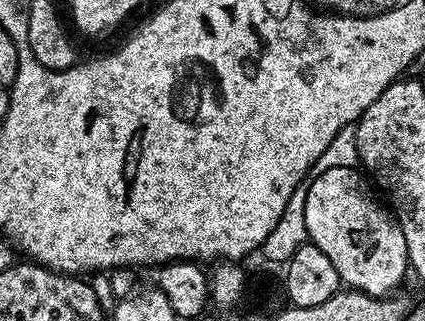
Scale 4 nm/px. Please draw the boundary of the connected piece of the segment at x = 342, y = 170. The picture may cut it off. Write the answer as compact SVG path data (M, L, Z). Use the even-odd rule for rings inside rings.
M337 165L331 169L321 170L317 175L319 177L314 182L311 180L306 185L304 223L307 238L316 247L320 247L320 251L324 251L328 259L332 259L332 267L336 267L339 282L373 297L393 294L397 290L394 288L401 283L402 276L408 273L408 262L404 235L393 216L388 212L387 206L379 200L371 182L357 168Z

